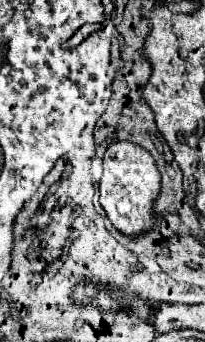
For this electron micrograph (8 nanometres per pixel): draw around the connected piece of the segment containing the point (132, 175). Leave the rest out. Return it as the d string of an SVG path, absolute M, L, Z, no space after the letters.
M131 141L111 143L103 155L103 177L99 181L99 203L103 205L109 221L125 235L137 235L155 225L151 203L161 187L161 175L153 157Z

